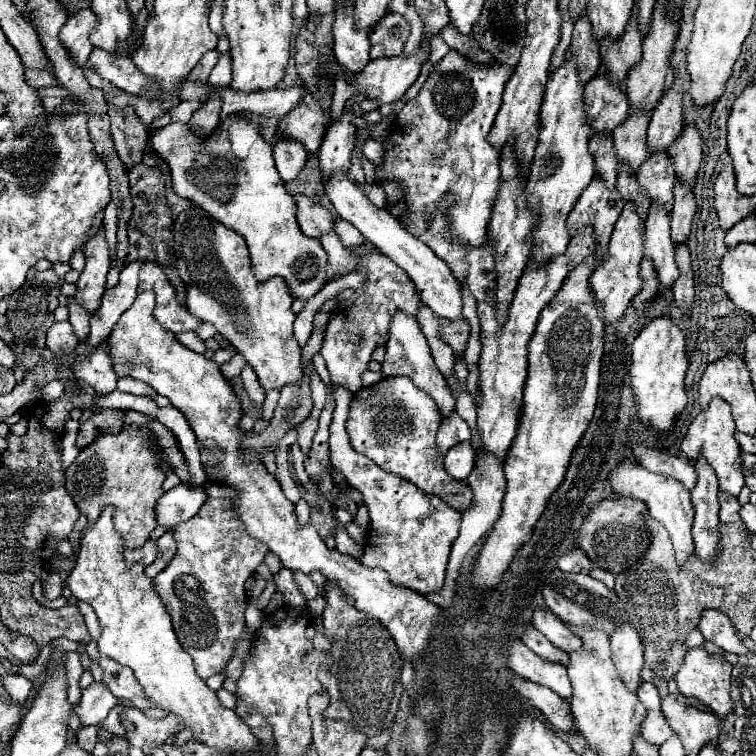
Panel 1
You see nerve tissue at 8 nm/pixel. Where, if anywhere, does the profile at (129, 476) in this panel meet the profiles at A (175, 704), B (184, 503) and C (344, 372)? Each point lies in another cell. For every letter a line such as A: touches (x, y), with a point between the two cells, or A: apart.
A: touches (112, 523)
B: touches (155, 509)
C: apart

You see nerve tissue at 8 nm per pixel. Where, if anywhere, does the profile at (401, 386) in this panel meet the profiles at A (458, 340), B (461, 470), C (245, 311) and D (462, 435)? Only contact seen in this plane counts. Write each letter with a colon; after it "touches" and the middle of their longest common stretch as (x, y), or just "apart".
A: apart
B: touches (450, 475)
C: apart
D: touches (435, 441)

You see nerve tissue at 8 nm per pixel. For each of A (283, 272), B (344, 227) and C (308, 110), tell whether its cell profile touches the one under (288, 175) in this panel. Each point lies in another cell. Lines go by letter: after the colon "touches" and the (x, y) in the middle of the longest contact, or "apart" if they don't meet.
A: touches (275, 165)
B: apart
C: touches (295, 141)

